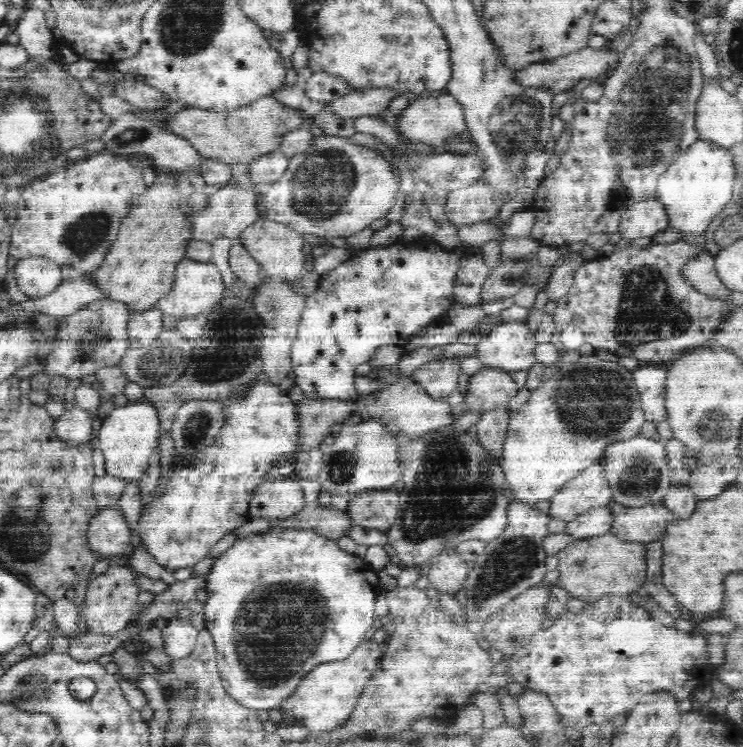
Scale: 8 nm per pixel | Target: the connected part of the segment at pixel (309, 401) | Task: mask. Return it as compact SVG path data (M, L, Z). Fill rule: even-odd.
M306 396L294 403L298 451L318 447L328 432L354 412L354 401L313 399Z

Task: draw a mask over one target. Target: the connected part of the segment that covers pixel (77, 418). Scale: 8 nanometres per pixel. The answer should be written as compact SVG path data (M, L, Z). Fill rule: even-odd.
M78 406L73 407L57 418L56 429L62 440L76 445L91 445L94 441L94 428L90 415Z

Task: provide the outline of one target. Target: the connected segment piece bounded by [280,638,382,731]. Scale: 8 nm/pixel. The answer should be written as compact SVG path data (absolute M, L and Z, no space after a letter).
M372 638L362 640L362 644L358 644L350 656L328 664L318 664L312 672L307 672L294 688L294 692L281 702L280 708L290 710L292 716L296 716L311 731L336 728L340 722L346 720L346 716L350 716L358 694L362 692L370 672L374 672L378 664L380 654L380 644L376 644Z

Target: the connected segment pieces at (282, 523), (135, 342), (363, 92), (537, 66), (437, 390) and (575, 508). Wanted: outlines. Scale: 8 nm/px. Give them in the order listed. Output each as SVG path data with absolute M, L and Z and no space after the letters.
M307 501L297 515L284 520L272 521L268 530L309 530L336 541L352 523L348 514L334 507L322 507L318 501Z
M155 303L153 308L144 311L132 311L129 318L128 333L130 347L150 345L163 332L162 317L164 312Z
M372 86L372 88L361 88L353 92L352 95L342 96L333 100L327 107L334 113L344 118L354 118L381 114L389 108L390 102L408 92L393 86Z
M611 41L602 44L602 48L590 48L588 45L584 48L575 49L574 52L568 52L562 56L548 58L548 60L534 61L526 65L517 72L517 81L520 84L534 85L535 87L550 91L550 94L560 94L570 88L580 84L582 80L602 81L619 64L620 54L612 50Z
M442 359L428 362L426 366L418 368L413 376L432 398L447 399L450 394L458 391L460 374L463 374L460 363Z
M599 457L591 468L581 472L577 481L566 484L550 499L548 516L569 523L588 508L610 503L613 490L608 482L604 460Z

